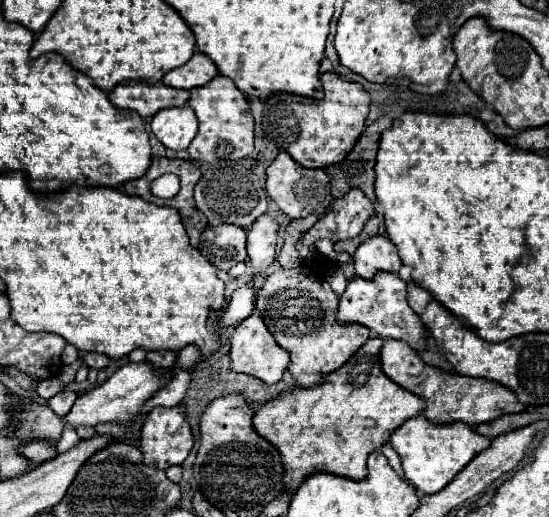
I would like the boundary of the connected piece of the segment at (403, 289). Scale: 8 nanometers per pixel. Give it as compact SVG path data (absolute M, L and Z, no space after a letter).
M381 273L377 279L361 279L353 277L345 289L345 293L339 297L339 323L359 323L371 329L381 339L401 339L409 343L415 351L425 351L425 337L427 331L423 323L417 319L417 313L407 303L407 283L397 273Z

